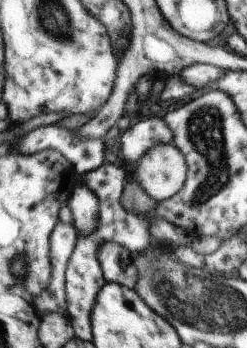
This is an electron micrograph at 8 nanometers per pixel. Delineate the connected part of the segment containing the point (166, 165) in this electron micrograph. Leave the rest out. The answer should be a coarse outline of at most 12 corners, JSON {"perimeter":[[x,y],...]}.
{"perimeter":[[174,143],[137,161],[137,180],[157,203],[183,189],[185,157]]}

